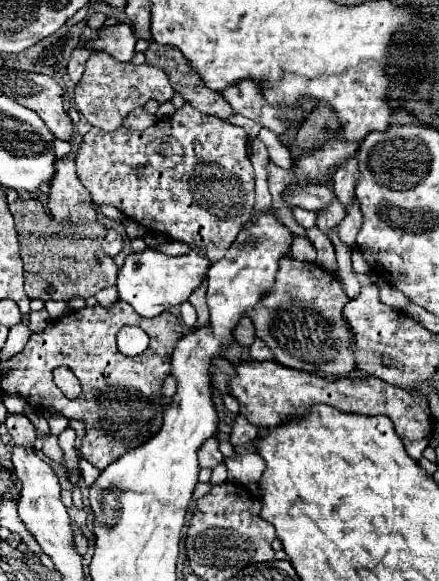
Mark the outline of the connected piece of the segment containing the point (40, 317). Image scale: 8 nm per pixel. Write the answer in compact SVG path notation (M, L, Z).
M45 309L30 312L29 326L32 333L43 331L49 321L51 321L51 317L49 317L49 313Z

